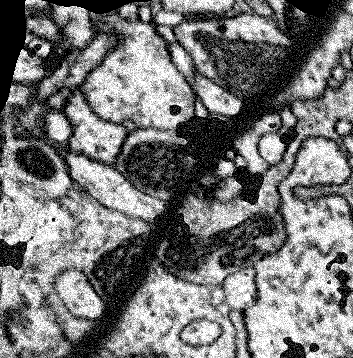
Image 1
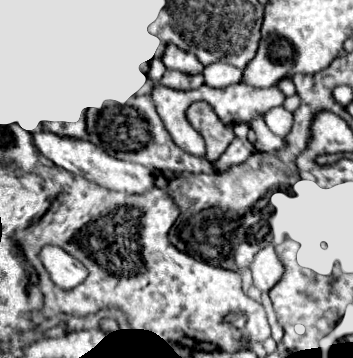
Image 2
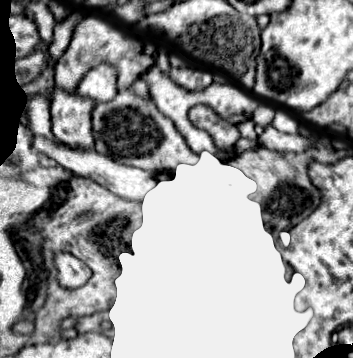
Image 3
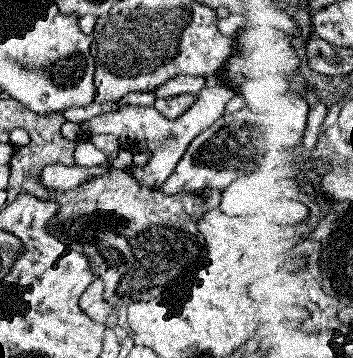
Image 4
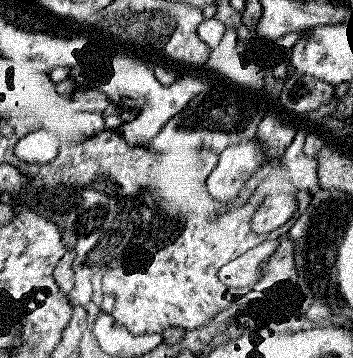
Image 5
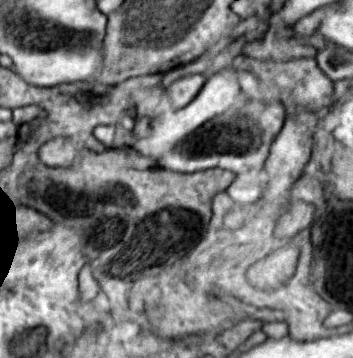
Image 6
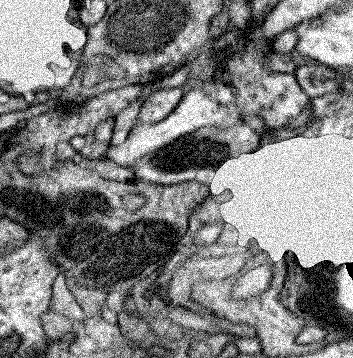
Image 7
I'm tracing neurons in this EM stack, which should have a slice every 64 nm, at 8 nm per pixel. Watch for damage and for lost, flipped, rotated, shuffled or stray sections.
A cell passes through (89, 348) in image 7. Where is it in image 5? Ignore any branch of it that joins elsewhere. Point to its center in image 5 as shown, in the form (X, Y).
(112, 338)

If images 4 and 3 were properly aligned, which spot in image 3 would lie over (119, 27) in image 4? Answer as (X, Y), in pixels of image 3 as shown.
(229, 28)

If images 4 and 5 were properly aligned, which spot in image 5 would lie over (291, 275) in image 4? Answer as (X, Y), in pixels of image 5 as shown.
(274, 272)

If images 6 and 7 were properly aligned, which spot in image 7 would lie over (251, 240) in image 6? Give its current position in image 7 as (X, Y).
(226, 254)

